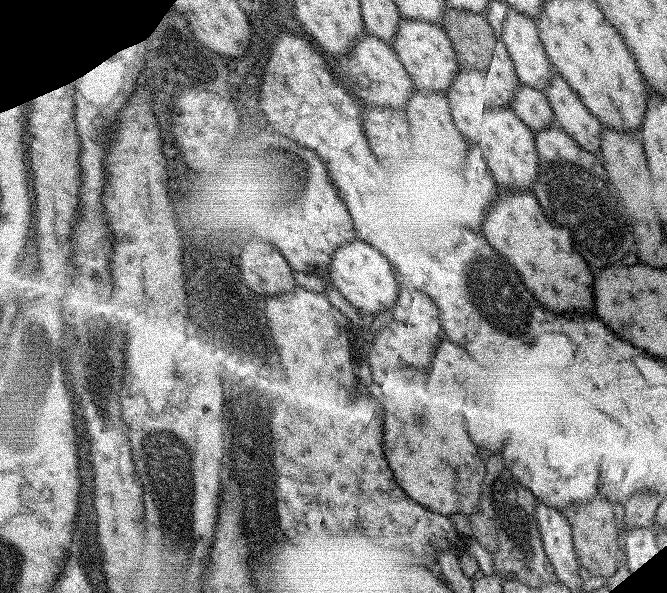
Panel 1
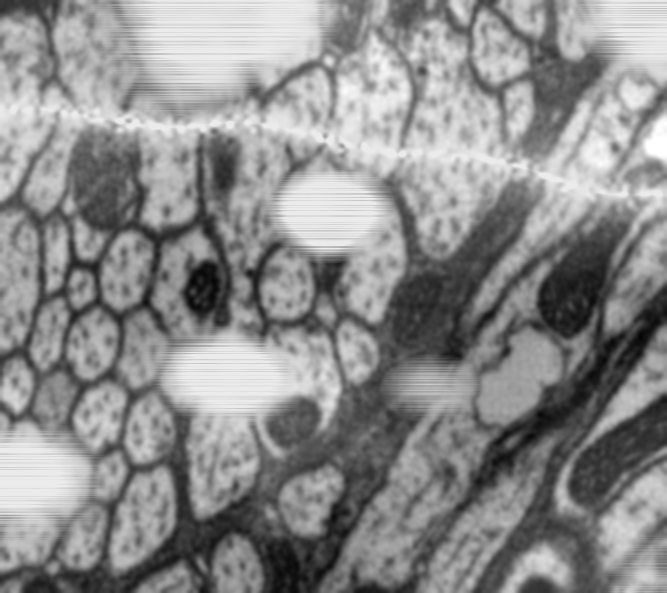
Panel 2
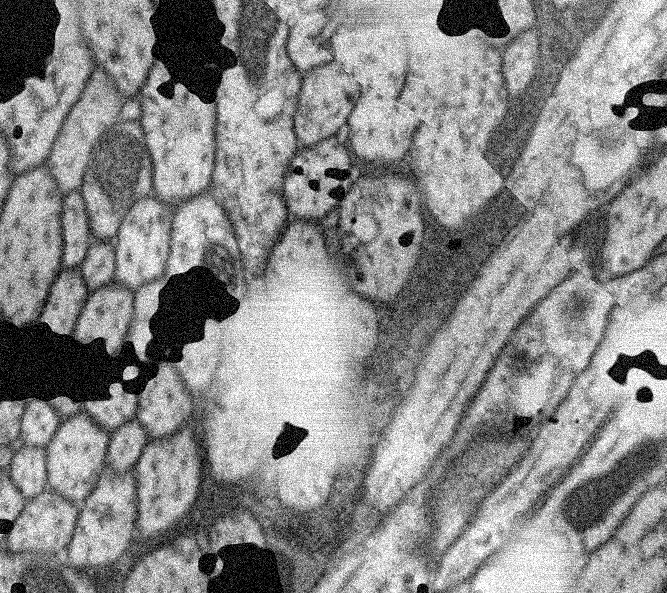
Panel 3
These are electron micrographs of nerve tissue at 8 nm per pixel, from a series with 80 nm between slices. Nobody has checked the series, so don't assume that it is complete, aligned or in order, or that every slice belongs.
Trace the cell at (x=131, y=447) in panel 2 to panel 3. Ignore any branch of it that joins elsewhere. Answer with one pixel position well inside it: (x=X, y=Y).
(x=163, y=406)

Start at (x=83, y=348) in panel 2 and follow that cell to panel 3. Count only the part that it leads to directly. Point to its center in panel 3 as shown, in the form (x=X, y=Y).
(x=99, y=331)

